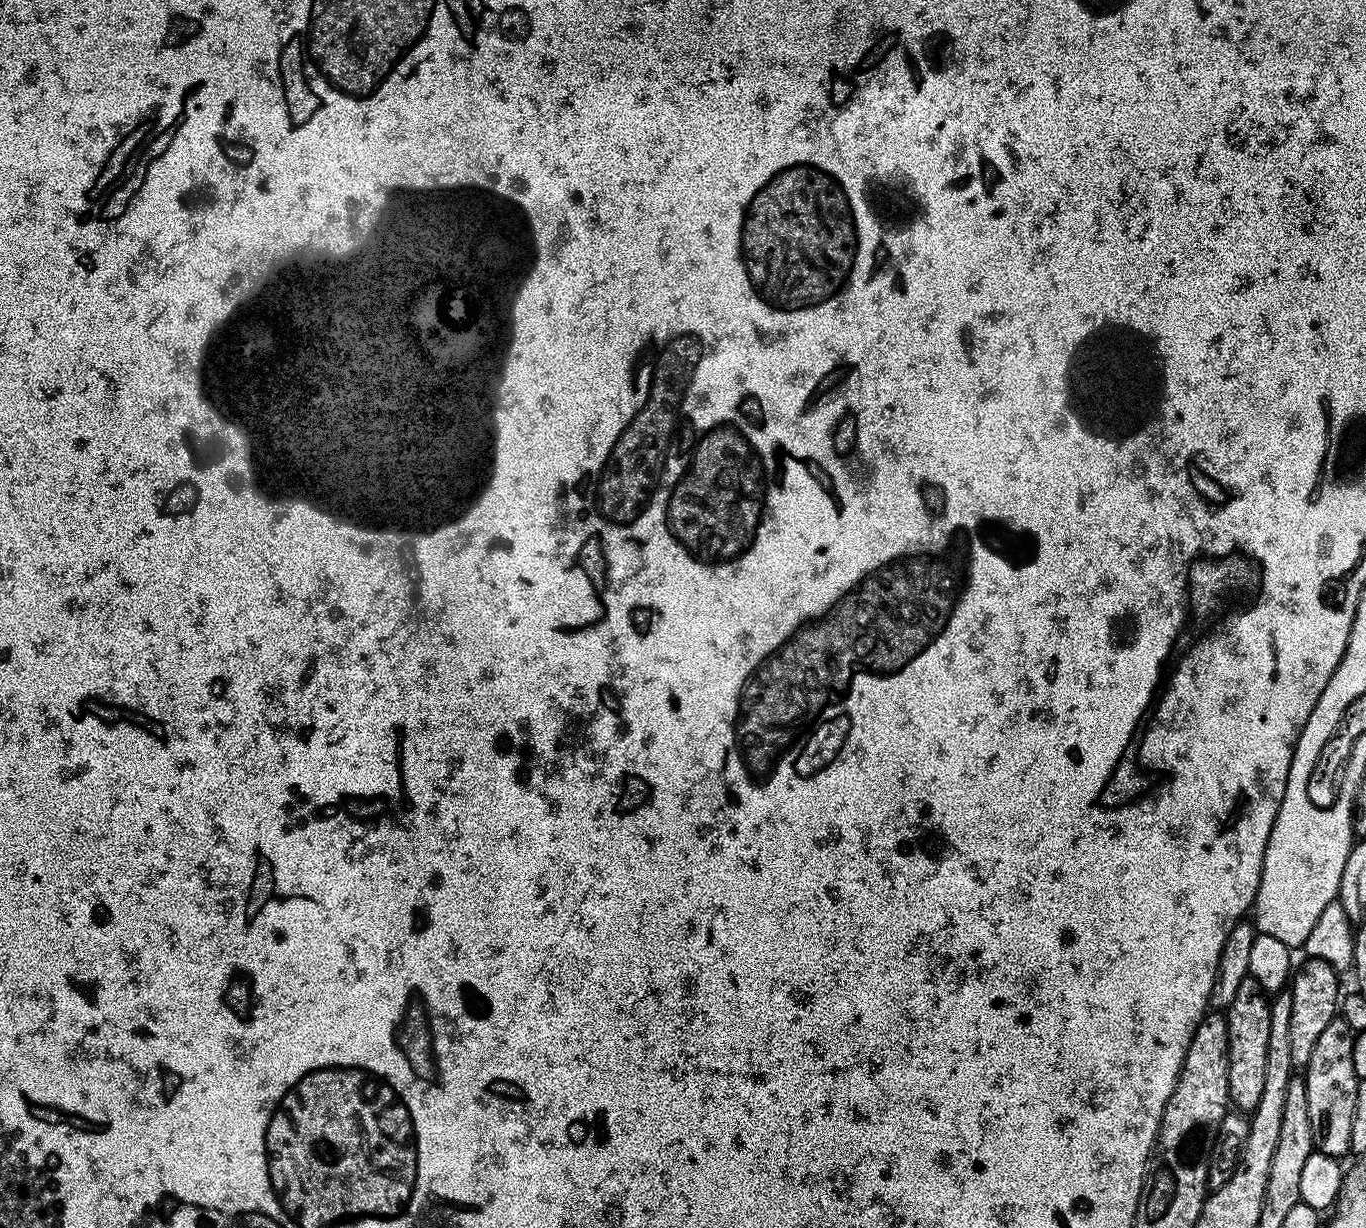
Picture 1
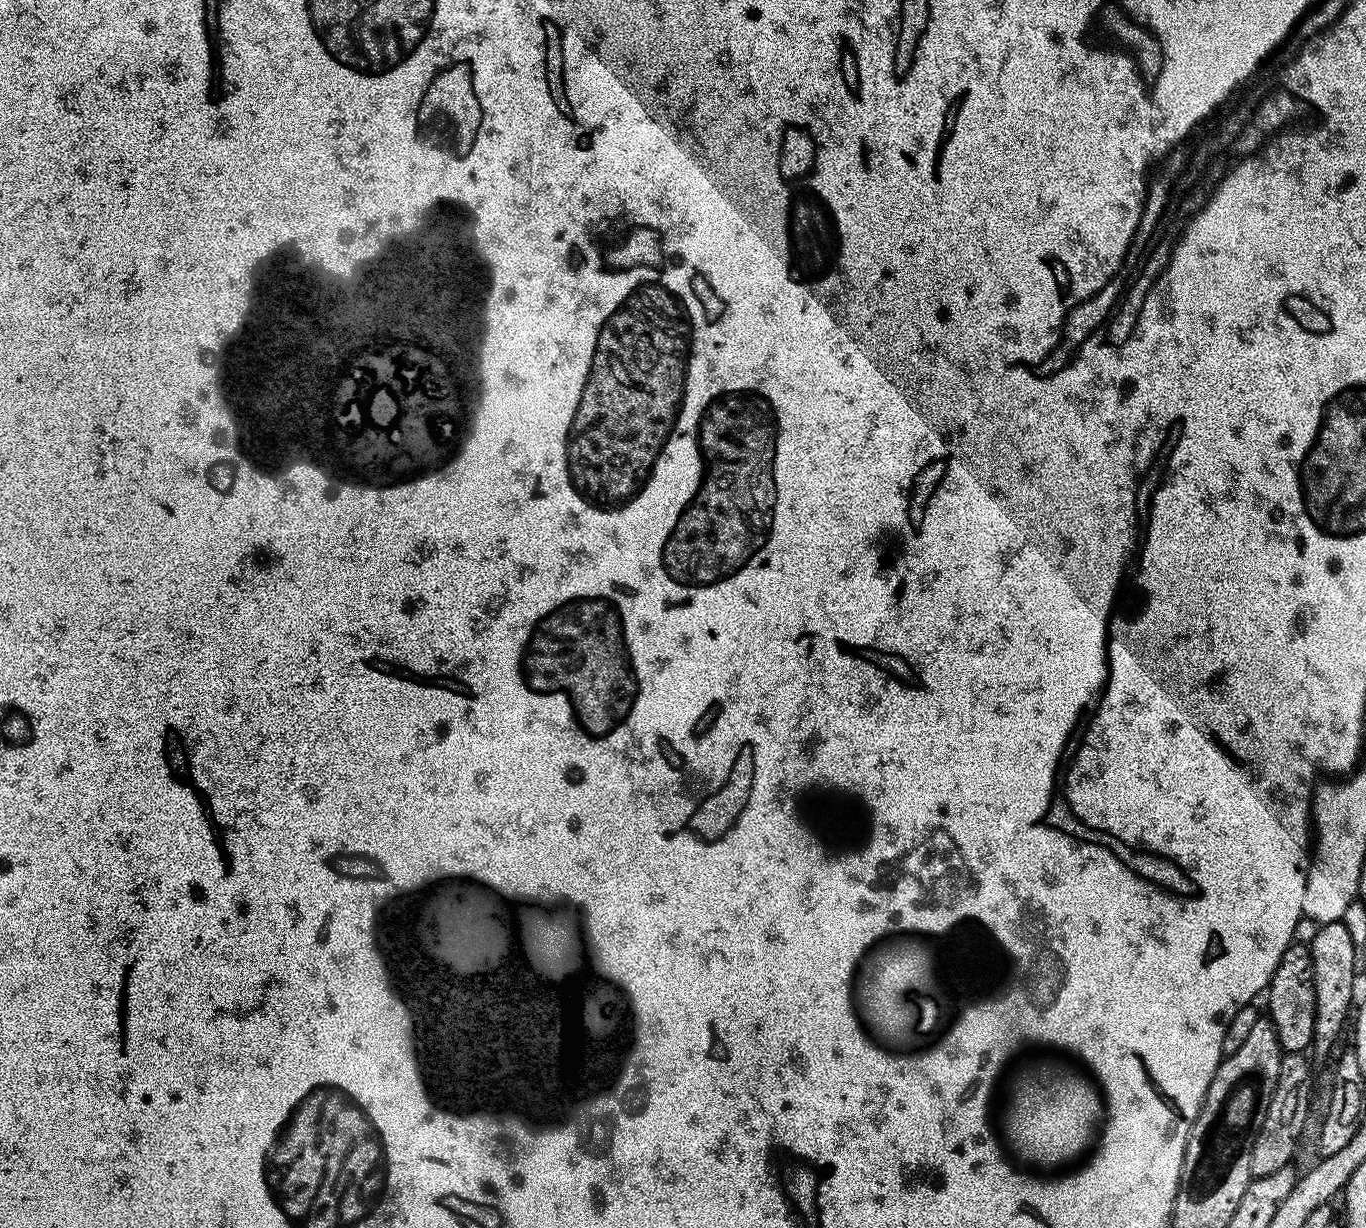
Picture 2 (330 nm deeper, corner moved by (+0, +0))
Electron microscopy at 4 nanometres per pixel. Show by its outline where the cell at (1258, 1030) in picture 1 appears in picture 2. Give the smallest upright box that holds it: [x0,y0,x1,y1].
[1266,943,1314,1053]

